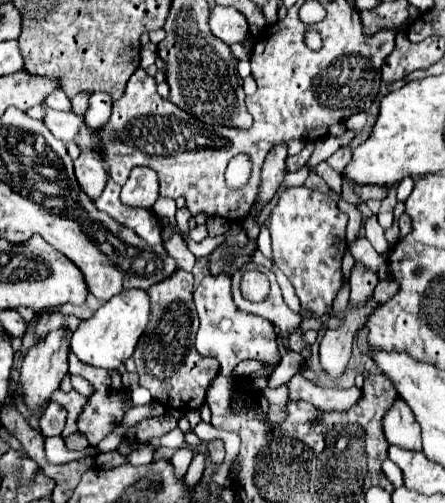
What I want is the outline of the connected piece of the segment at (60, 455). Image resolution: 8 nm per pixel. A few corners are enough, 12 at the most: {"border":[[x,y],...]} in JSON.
{"border":[[61,436],[45,438],[51,464],[65,464],[85,454],[67,450]]}

